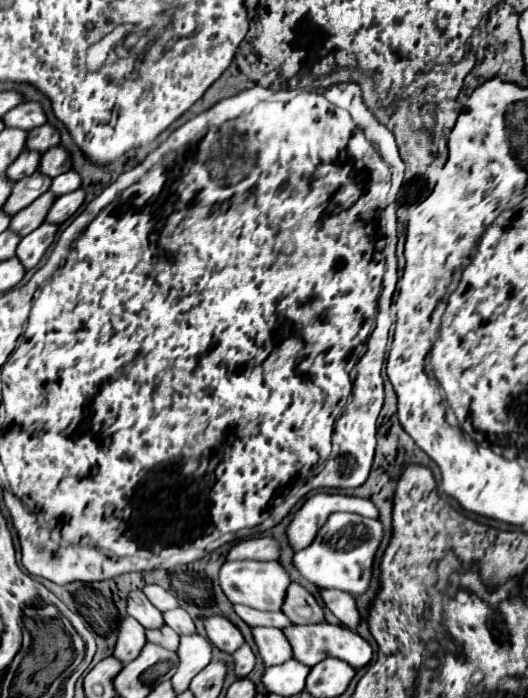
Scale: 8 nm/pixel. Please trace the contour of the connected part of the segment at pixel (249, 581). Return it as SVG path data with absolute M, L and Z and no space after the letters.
M227 561L219 569L219 585L227 599L259 611L279 611L289 583L289 575L279 561Z

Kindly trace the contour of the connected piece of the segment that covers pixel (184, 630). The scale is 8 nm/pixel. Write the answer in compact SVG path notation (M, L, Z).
M183 609L165 611L165 613L163 613L163 621L165 621L165 625L169 625L177 635L191 635L191 633L195 633L193 619L191 619Z

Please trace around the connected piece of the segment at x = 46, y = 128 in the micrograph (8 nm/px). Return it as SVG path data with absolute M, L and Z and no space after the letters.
M41 125L27 133L25 149L29 149L29 151L45 153L47 149L51 149L55 145L59 145L59 133L51 125Z

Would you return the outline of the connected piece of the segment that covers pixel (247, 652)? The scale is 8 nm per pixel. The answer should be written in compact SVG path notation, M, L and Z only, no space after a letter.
M241 645L235 653L233 653L233 671L237 677L245 677L249 675L249 671L255 665L255 653L249 645Z

